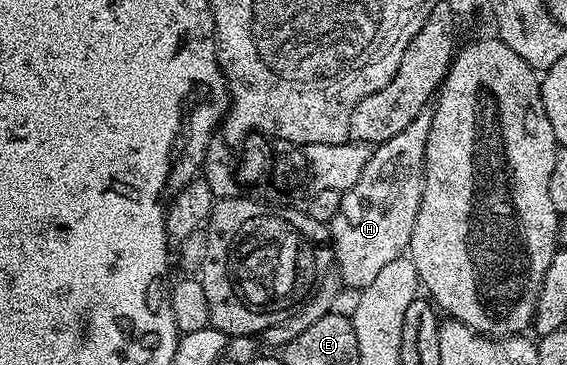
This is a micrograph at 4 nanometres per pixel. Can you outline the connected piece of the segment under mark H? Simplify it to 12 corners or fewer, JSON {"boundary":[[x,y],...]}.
{"boundary":[[427,106],[371,151],[328,225],[347,289],[409,249]]}

